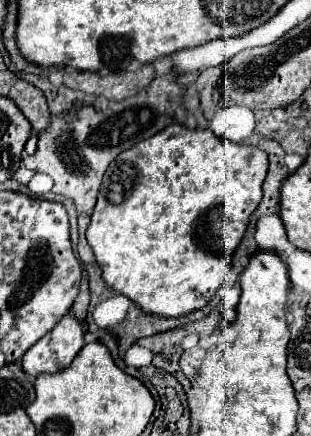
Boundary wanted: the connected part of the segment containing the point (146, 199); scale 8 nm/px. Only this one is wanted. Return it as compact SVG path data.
M170 124L164 130L160 130L158 134L154 134L152 138L148 138L144 142L138 142L136 146L124 150L108 166L108 170L104 174L104 180L102 180L102 186L100 186L100 192L98 192L98 200L96 200L96 206L94 206L94 212L92 212L92 220L90 220L88 230L86 230L86 240L88 240L92 252L96 256L96 262L102 270L104 282L112 290L128 296L142 310L152 312L156 316L176 318L176 316L190 314L194 310L204 308L210 302L210 298L214 296L214 292L224 282L228 282L232 278L230 264L228 264L228 254L234 254L234 250L238 248L238 244L240 244L240 240L246 232L250 214L256 210L256 206L262 200L262 182L266 178L266 170L268 170L268 156L260 148L246 146L246 144L230 144L230 142L214 136L214 132L208 130L208 128L206 130L188 130L180 124Z

